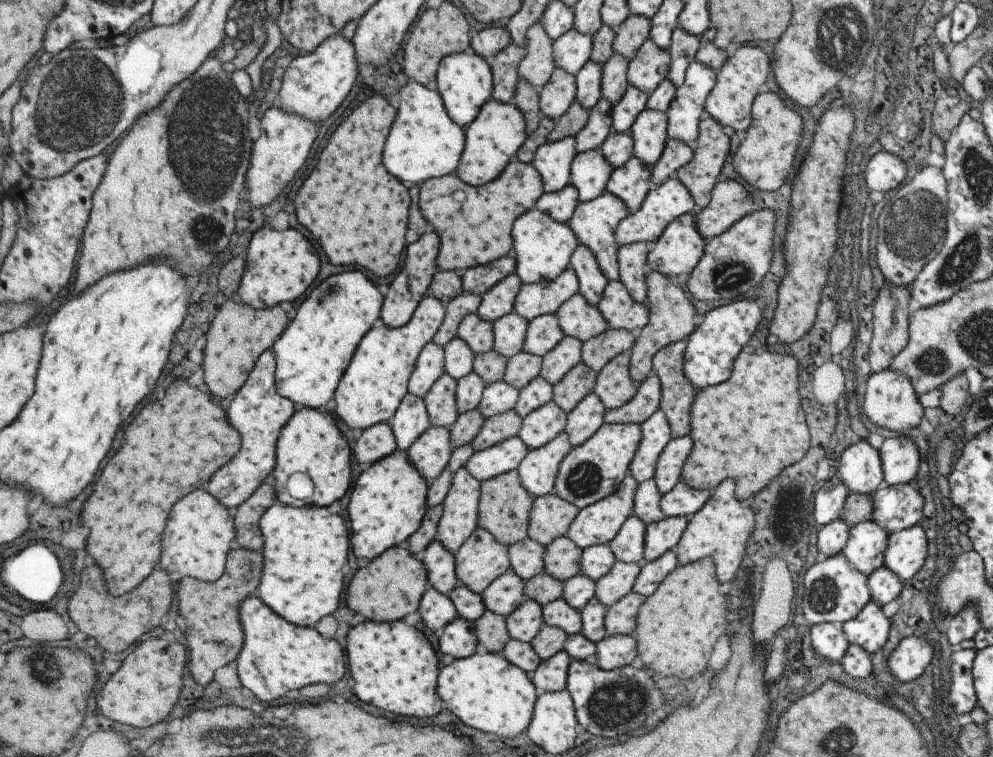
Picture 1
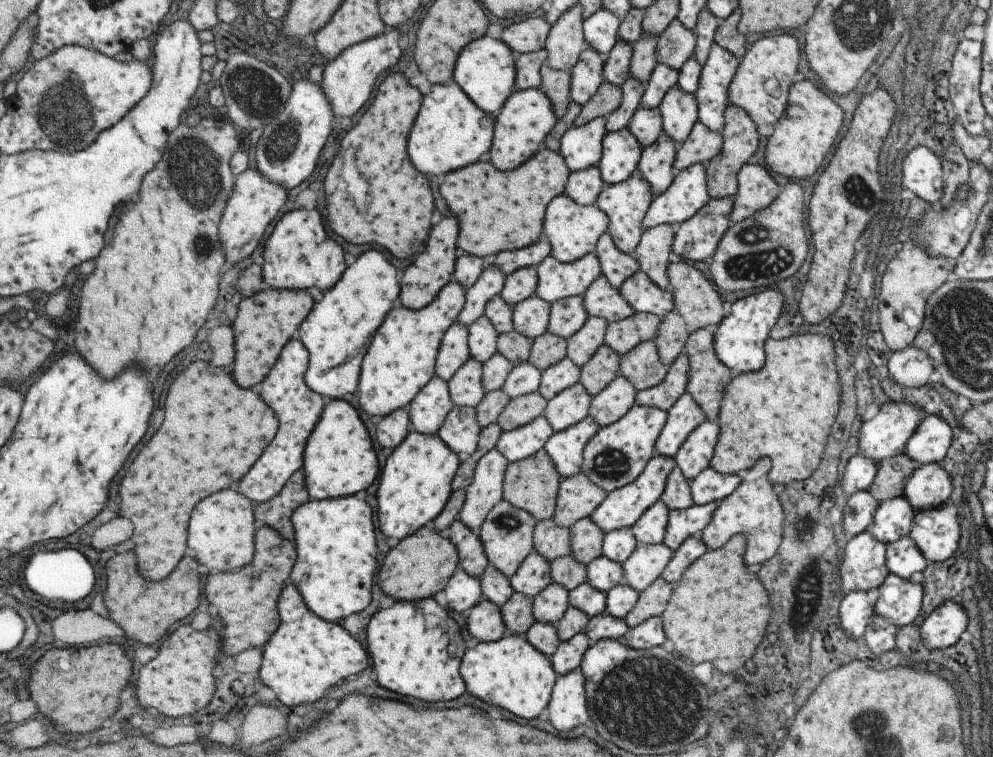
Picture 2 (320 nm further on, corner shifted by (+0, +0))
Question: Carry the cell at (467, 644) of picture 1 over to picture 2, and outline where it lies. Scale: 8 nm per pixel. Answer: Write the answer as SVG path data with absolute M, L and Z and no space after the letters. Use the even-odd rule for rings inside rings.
M481 598L467 613L467 629L478 641L496 641L507 634L500 615L500 607L493 601Z

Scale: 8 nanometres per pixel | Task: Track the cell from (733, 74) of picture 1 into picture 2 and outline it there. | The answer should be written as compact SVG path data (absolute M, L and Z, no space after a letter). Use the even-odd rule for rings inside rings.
M791 34L763 36L747 45L745 54L739 59L735 74L728 86L728 100L742 108L755 125L775 124L788 106L788 90L791 78L799 64L799 42Z

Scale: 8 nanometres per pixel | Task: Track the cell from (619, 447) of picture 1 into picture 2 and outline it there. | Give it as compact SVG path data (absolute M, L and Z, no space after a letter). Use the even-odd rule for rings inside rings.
M634 404L619 420L599 427L588 440L582 452L580 472L606 493L633 482L655 454L655 441L666 416L664 410Z

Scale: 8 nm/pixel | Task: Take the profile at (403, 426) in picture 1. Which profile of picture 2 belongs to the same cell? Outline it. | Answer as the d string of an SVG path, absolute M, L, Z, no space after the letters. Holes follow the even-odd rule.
M433 376L407 404L405 410L412 430L434 435L439 430L453 406L446 382Z

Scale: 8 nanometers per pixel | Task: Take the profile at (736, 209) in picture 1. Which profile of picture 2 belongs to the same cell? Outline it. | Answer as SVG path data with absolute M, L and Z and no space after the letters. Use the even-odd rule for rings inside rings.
M747 164L737 172L737 192L733 196L733 207L729 212L729 220L732 223L739 223L767 208L779 194L781 188L775 180L769 176L770 172L759 166L759 164Z

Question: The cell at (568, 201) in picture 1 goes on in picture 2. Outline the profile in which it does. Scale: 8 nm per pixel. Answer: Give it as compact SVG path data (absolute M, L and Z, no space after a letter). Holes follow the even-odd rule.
M597 165L569 173L563 195L580 205L593 205L605 185Z

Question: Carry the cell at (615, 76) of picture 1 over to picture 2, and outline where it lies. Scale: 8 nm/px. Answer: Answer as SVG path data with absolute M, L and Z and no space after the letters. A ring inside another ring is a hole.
M642 33L636 42L631 44L628 76L646 84L655 64L655 36Z

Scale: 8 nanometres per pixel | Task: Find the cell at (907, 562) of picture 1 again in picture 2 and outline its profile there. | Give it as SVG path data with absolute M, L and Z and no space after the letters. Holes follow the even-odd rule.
M944 505L937 509L915 511L907 536L913 540L925 562L946 560L957 550L959 542L957 510L953 505Z

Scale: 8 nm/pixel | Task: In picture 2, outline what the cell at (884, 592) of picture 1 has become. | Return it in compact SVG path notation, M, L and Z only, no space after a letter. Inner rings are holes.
M909 536L885 545L884 564L887 572L908 580L913 572L922 572L926 562Z

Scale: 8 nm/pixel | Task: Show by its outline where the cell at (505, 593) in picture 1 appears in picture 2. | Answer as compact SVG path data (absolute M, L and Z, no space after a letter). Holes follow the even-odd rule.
M533 550L508 579L515 593L533 598L550 583L550 563Z

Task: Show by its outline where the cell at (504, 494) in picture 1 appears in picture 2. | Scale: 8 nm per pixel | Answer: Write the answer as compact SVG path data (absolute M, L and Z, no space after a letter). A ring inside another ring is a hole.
M539 449L523 460L508 464L504 472L502 499L517 508L526 510L535 521L551 519L554 515L560 480L561 478L545 449Z

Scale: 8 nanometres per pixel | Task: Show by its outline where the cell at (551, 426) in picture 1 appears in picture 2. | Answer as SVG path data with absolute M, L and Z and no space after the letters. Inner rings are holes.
M577 381L550 398L542 415L548 420L554 432L563 430L585 418L591 397L585 387Z

